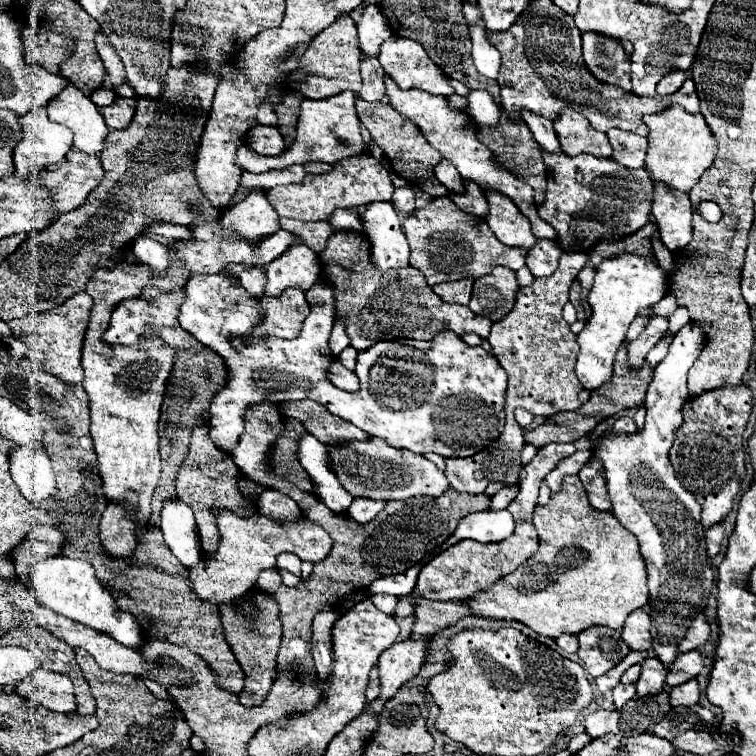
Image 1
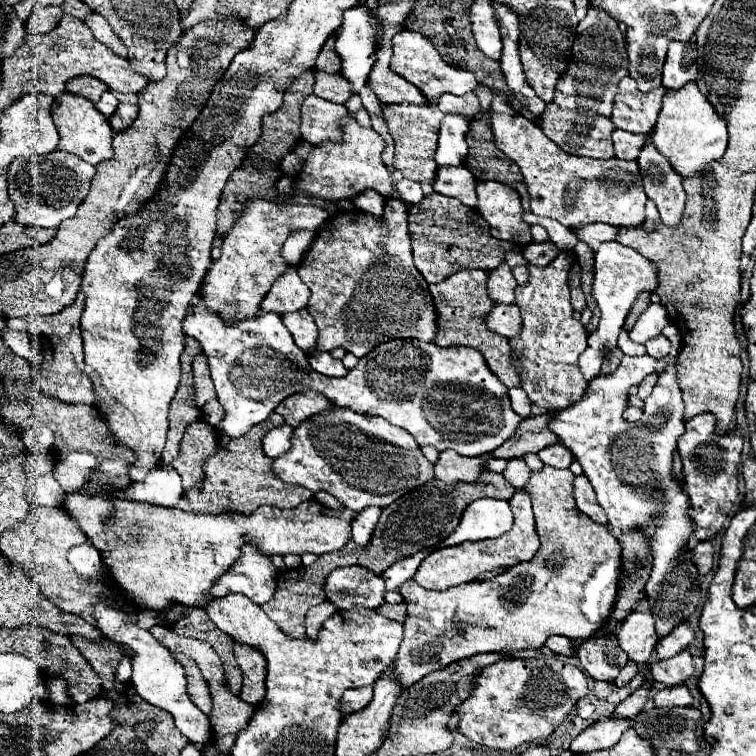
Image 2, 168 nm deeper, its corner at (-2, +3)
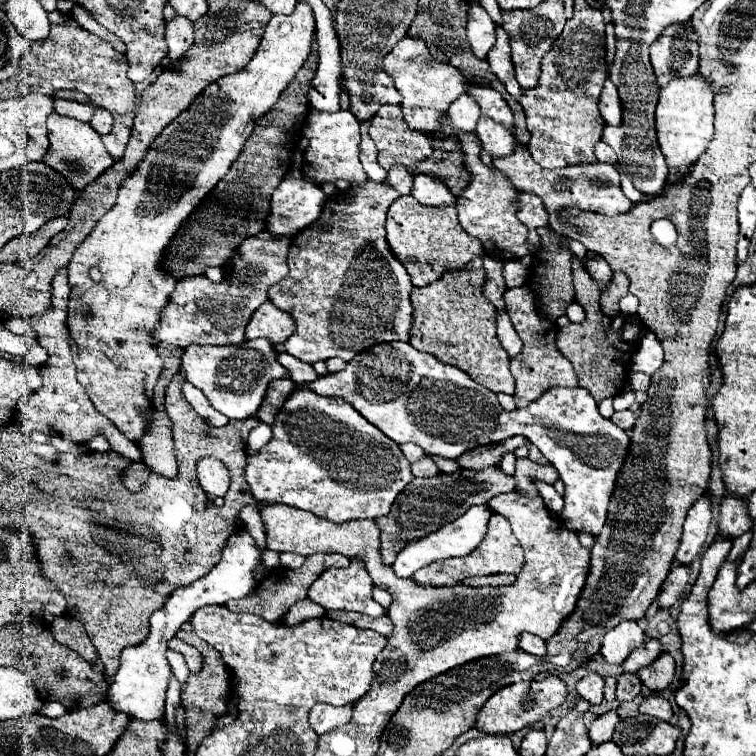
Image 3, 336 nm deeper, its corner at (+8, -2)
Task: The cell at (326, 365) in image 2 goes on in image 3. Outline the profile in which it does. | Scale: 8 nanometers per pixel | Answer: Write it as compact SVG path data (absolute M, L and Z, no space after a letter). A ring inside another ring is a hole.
M279 352L279 354L277 354L277 362L289 372L289 380L297 382L297 386L303 386L303 384L313 382L313 380L319 378L311 364L305 364L305 362L293 358L293 356L287 354L287 352Z

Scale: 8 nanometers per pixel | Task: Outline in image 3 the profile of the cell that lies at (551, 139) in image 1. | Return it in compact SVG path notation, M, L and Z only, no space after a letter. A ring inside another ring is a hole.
M497 28L497 42L487 54L487 62L491 64L491 70L497 74L497 78L505 84L507 92L519 100L521 96L521 86L515 78L513 62L511 62L511 46L509 46L509 36L503 28Z

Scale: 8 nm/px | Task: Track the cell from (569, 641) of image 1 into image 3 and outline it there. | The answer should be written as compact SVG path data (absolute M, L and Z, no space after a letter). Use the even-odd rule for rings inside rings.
M521 634L519 638L519 648L523 652L529 652L533 656L543 656L545 654L545 642L533 634Z

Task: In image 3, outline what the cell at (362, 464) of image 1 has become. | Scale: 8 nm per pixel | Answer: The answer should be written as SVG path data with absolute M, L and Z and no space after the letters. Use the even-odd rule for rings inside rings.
M297 386L297 390L293 390L293 394L285 400L283 408L275 414L271 430L273 438L259 450L259 454L249 456L245 466L245 480L261 508L287 504L337 524L357 518L381 518L389 514L395 496L413 480L409 462L399 446L385 438L385 434L381 434L343 398L319 396L309 388Z

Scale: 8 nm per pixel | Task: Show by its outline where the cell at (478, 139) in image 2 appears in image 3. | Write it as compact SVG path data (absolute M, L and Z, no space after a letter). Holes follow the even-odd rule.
M449 136L443 138L441 142L431 140L431 146L433 146L433 156L417 164L417 174L443 178L445 186L449 186L453 196L461 194L461 190L469 182L469 174L463 166L463 154L459 142Z

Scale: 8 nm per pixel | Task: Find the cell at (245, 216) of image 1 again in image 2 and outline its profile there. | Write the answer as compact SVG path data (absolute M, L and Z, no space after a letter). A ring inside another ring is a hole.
M249 199L231 231L223 237L221 259L209 267L201 295L209 309L227 321L253 317L259 311L261 299L271 289L273 281L285 271L287 263L281 259L281 245L293 229L319 229L327 221L327 213L311 205L277 205L265 199Z

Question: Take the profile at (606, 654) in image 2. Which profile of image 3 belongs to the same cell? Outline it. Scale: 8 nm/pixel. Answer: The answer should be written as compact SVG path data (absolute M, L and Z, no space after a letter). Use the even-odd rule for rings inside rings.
M589 674L587 678L577 682L577 692L583 700L587 700L589 704L601 704L603 702L603 678L597 674Z

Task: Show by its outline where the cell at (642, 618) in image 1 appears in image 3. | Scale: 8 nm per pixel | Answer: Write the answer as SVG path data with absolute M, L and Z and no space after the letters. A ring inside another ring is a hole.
M623 620L603 636L601 656L609 664L621 664L643 642L645 642L645 632L637 626L637 622Z

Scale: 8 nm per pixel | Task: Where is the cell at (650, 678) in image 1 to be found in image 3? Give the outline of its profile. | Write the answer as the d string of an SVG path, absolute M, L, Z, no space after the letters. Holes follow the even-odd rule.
M613 710L595 718L593 724L589 726L589 738L591 738L593 746L599 746L601 742L609 742L613 732L615 732L617 722L619 722L619 716Z

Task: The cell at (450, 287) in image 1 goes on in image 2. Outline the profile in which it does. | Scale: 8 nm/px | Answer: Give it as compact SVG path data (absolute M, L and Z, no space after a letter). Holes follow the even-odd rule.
M459 271L441 283L429 285L429 291L433 295L433 301L435 301L435 307L439 313L439 327L443 329L437 333L435 343L439 347L467 345L467 347L481 351L489 369L507 387L519 387L519 377L511 363L511 347L509 347L507 337L487 331L487 327L483 323L483 315L491 311L491 305L495 305L487 295L487 273L485 271Z

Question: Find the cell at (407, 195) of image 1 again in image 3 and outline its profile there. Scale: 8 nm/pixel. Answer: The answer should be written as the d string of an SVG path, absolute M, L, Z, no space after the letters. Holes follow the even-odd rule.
M393 164L393 168L387 172L389 184L403 196L407 196L411 192L411 184L413 184L413 174L409 174L405 170L405 166L401 164Z

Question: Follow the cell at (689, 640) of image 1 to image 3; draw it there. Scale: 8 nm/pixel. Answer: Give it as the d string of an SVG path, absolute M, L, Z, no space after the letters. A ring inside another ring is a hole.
M653 638L645 640L645 646L639 646L637 650L633 650L633 654L629 654L629 658L621 664L623 672L637 672L643 666L649 666L651 662L655 662L655 658L661 654L661 644Z

